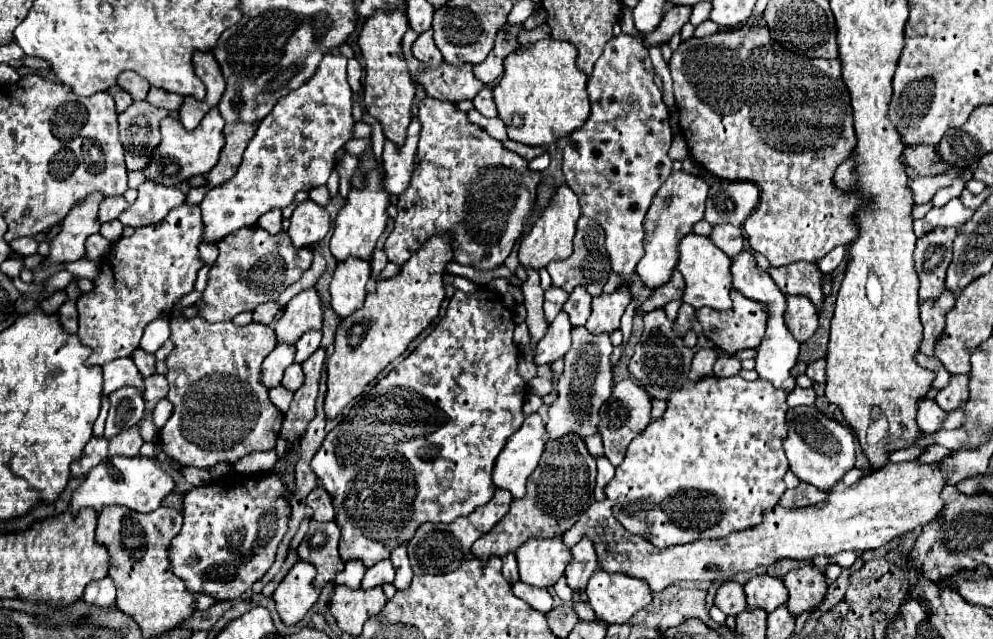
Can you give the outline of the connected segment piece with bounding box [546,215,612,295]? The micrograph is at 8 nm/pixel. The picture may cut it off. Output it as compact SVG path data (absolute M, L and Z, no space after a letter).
M580 217L578 225L576 225L576 235L574 235L574 253L566 259L566 261L552 261L548 267L548 273L552 277L552 285L560 287L568 293L572 293L574 287L584 287L590 295L600 295L602 287L608 281L610 275L610 259L606 257L606 249L604 249L604 233L602 227L588 217Z

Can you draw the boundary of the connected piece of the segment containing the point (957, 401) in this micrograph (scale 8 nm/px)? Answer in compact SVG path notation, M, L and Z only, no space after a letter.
M952 375L948 387L938 393L936 403L938 403L944 411L962 409L962 405L964 405L964 403L968 401L968 397L970 397L968 383L970 383L970 377L968 377L968 375Z

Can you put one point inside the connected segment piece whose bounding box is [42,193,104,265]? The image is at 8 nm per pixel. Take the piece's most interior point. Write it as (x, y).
(69, 246)

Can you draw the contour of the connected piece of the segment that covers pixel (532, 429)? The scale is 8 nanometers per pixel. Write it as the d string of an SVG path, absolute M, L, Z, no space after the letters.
M532 413L532 415L528 415L524 419L522 427L506 441L502 453L498 455L498 459L494 463L494 473L492 473L494 485L500 487L500 489L510 491L514 499L524 497L526 481L532 475L532 471L536 469L536 465L540 461L540 455L544 451L544 445L546 445L546 429L544 429L544 423L542 423L542 419L540 419L538 413Z

